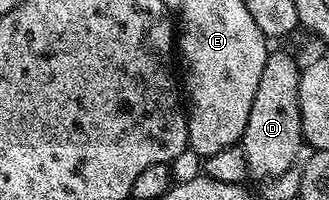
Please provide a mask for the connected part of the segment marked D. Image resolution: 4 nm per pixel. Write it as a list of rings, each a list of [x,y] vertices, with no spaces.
[[[269,52],[266,67],[262,67],[262,79],[258,79],[258,95],[254,95],[250,119],[246,119],[246,131],[242,138],[246,167],[253,182],[265,183],[289,171],[295,155],[305,144],[300,118],[302,69],[297,58],[292,57],[286,53]]]

